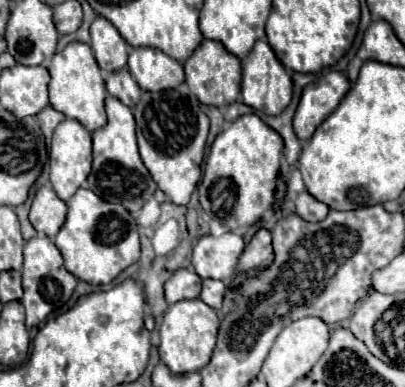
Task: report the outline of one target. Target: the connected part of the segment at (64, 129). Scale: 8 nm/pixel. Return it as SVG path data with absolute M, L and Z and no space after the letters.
M64 119L52 137L52 147L50 147L50 183L56 191L56 195L62 201L68 201L78 187L86 181L88 173L92 169L92 138L88 129L80 125L76 119Z

